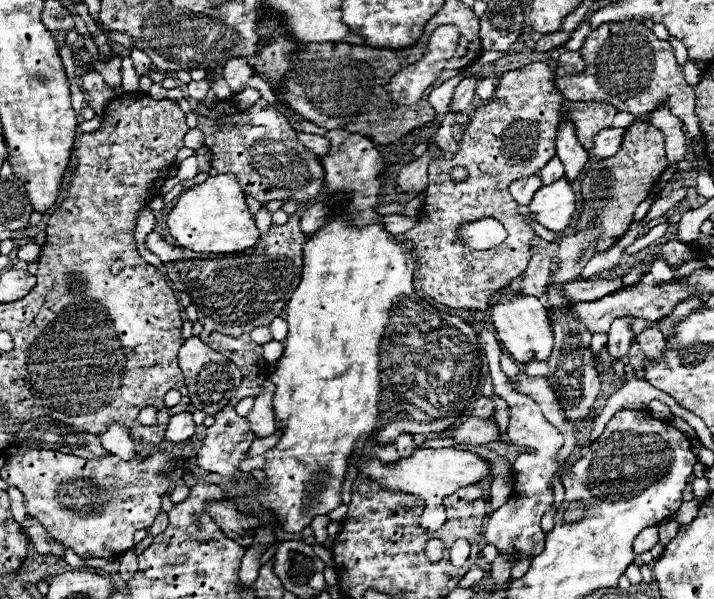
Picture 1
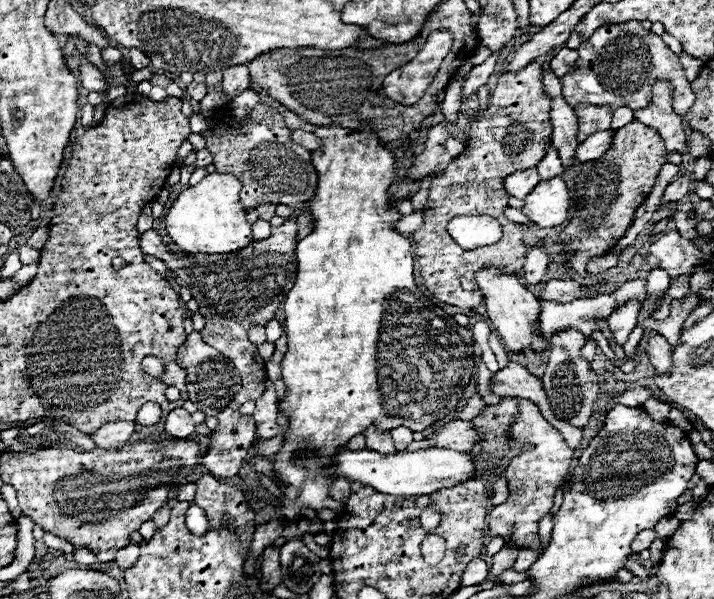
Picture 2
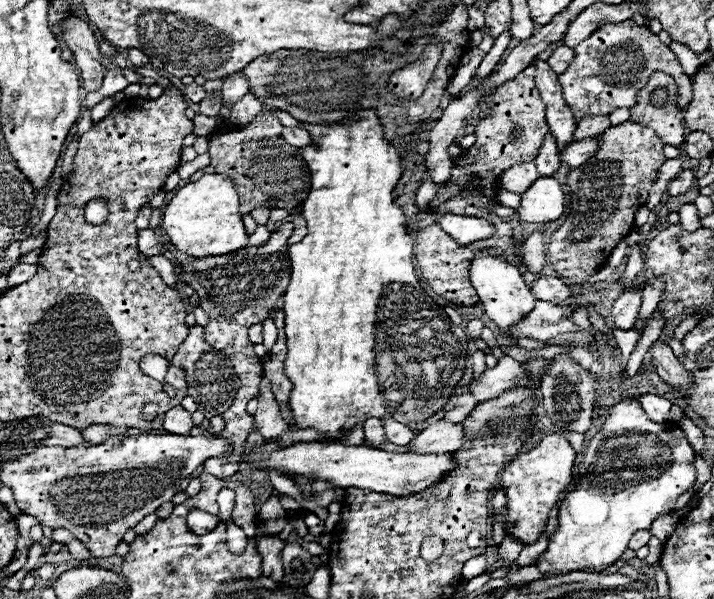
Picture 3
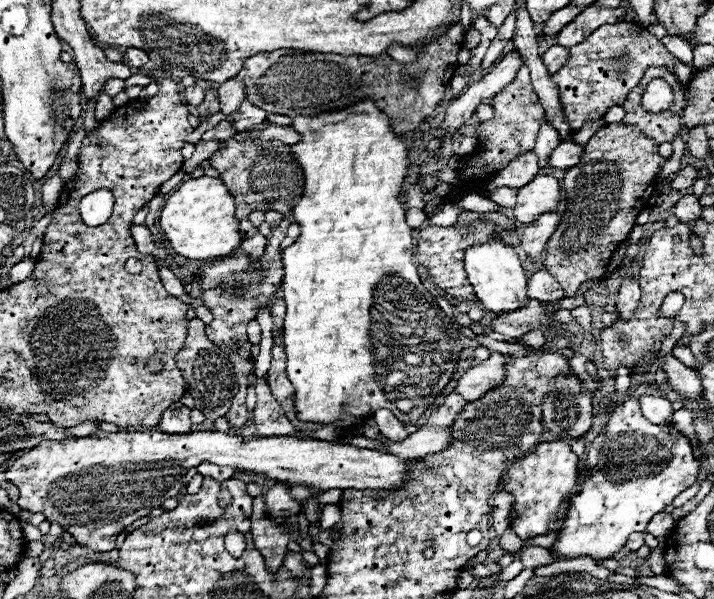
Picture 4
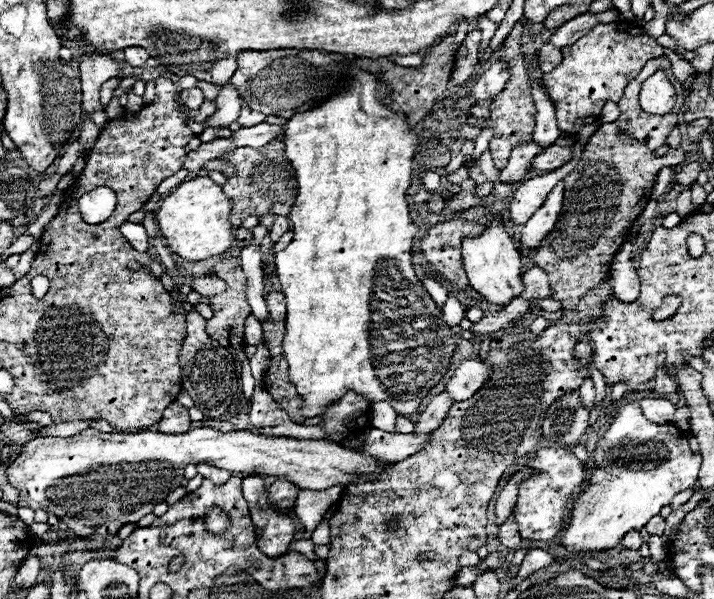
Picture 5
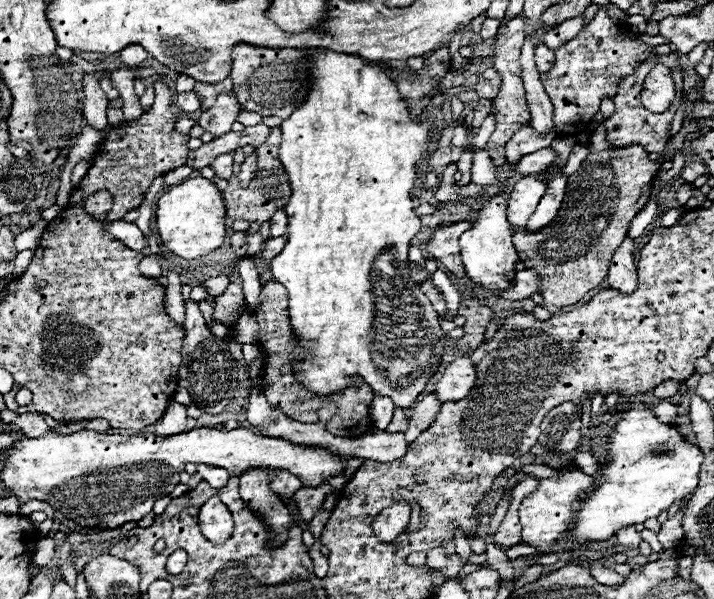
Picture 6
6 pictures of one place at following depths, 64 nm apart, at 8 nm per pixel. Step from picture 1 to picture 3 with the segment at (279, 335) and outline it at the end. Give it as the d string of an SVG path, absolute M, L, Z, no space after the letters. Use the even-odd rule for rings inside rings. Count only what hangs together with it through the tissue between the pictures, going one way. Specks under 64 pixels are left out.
M268 318L268 320L264 320L264 346L268 346L268 348L272 348L274 346L274 342L276 342L276 338L278 338L278 330L276 330L276 324L274 324L274 320L272 318Z

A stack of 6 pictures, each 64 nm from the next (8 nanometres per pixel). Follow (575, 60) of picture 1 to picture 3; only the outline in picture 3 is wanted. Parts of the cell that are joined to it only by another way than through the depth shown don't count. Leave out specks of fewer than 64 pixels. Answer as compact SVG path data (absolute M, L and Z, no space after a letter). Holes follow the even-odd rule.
M560 46L558 50L554 50L554 54L548 58L548 64L552 66L552 70L556 74L564 72L568 68L568 64L574 60L574 50L568 46Z

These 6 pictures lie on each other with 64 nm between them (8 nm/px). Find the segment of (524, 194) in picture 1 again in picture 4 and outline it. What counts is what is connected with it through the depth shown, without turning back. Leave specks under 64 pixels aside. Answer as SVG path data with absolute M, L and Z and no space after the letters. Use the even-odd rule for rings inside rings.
M530 152L530 154L518 156L516 160L512 160L512 164L508 164L508 168L500 170L500 172L492 178L492 182L488 182L488 188L494 190L494 188L508 186L508 188L520 190L520 188L522 188L524 184L528 184L534 176L536 176L536 154Z

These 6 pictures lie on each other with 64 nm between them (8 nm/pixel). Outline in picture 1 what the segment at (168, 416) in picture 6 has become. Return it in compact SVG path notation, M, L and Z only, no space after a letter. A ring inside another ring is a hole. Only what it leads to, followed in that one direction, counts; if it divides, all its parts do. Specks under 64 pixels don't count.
M180 412L180 414L170 418L168 430L166 430L166 440L172 442L172 444L186 442L194 436L194 430L196 430L196 424L192 420L192 414L190 412Z

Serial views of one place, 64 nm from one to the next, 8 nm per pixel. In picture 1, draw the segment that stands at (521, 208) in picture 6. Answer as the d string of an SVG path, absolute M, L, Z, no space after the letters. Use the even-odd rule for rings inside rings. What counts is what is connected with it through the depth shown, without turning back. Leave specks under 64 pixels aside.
M556 180L556 184L542 186L530 202L530 212L538 216L538 222L554 232L564 232L576 212L576 194L568 180Z

